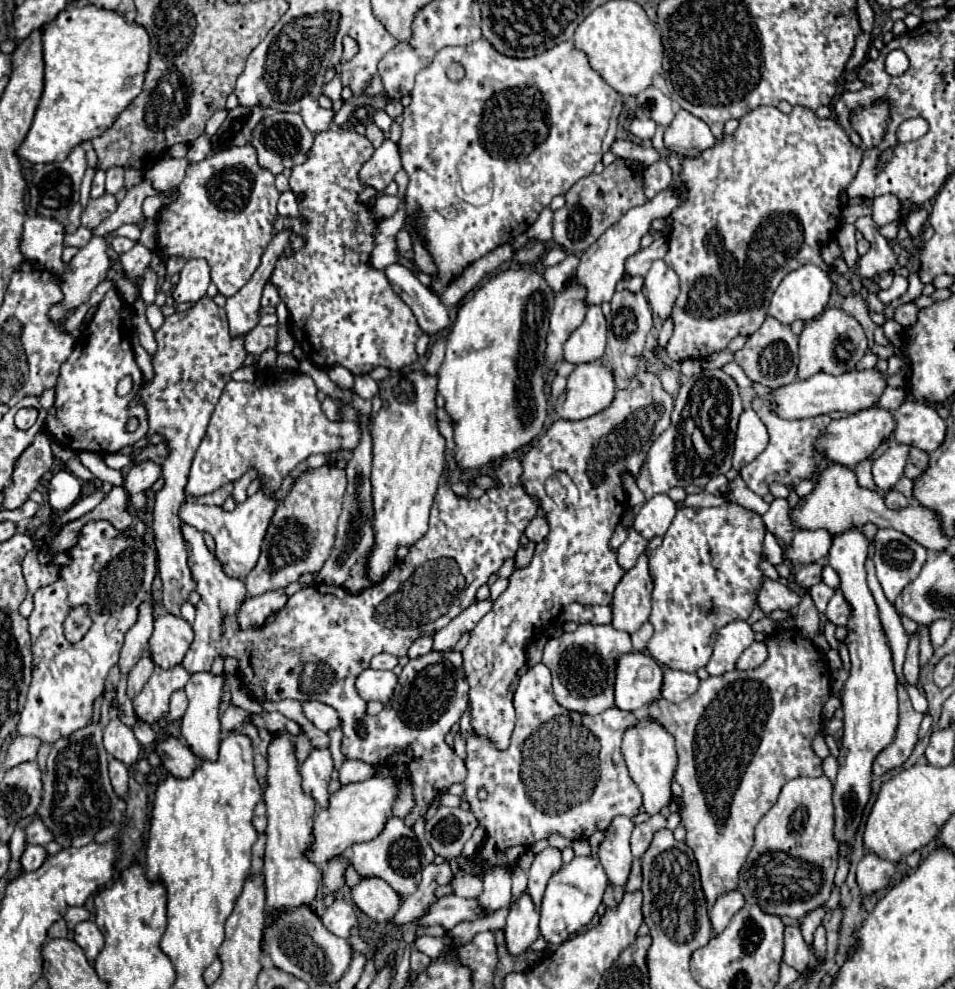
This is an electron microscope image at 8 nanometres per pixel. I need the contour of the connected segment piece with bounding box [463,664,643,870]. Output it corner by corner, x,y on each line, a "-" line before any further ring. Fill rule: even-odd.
535,664
525,676
521,676
519,686
513,696
517,722
511,738
511,746
505,752
493,750
489,740
469,732
467,736
467,778
465,778
465,798
471,804
473,814
485,826
485,842
481,852
477,852
475,862
489,870
493,866
515,868
519,856
527,852
535,842
549,838
559,832
569,840
587,840
597,830
607,830
613,818
627,816
635,818
641,808
641,792
629,776
625,758
621,752
623,734
637,726
633,712
623,712
619,708
609,708
601,714
589,716
571,712
557,704
551,688
551,674
545,664
-
485,790
487,798
479,800
477,792

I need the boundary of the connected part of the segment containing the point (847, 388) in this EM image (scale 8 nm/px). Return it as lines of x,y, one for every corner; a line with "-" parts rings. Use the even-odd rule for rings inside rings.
877,368
855,370
855,372
847,372
843,376
827,376
825,372
819,372
819,374
811,376
811,380
795,380
793,384
777,388
769,398
777,404
775,412
787,420
813,418
813,416
831,414
831,412
857,414
879,402
883,390
887,388
887,378
889,376
881,374

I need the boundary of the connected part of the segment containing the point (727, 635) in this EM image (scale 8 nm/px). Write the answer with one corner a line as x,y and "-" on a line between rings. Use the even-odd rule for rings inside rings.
737,620
735,624
727,624
727,628
721,628
717,632
715,650
707,664
707,672
711,676
721,676
725,672
735,670
739,656
753,642
755,642
755,632
747,622

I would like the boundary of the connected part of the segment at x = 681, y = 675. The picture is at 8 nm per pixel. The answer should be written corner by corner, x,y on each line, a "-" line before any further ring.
665,670
665,682
663,682
663,698
669,702
685,700
687,696
695,694
699,688
697,674
681,672
681,670

